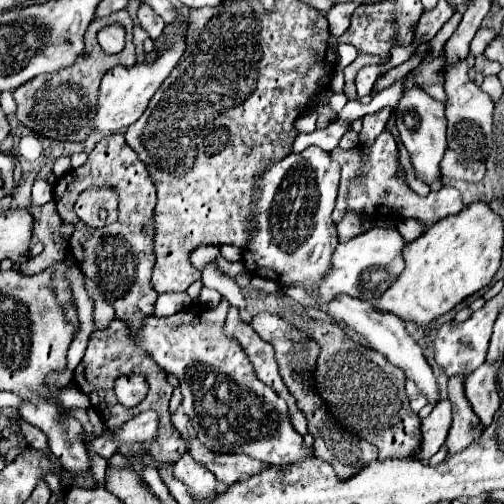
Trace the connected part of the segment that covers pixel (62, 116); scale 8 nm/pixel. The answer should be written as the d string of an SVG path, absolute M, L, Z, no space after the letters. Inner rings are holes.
M116 11L106 19L94 19L84 35L84 43L86 51L82 57L78 57L78 61L72 67L50 75L38 75L30 83L24 83L14 91L14 99L18 103L16 117L40 137L50 137L56 141L84 141L94 131L98 87L104 73L116 65L134 65L136 61L136 49L132 43L132 19L126 11ZM110 23L120 23L126 29L126 47L118 55L106 55L96 41L96 33Z

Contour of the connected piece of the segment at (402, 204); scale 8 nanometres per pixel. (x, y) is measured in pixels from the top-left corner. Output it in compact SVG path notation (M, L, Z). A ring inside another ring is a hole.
M382 131L374 145L370 149L364 147L354 147L354 149L340 149L336 147L334 151L330 151L330 157L340 165L342 175L340 175L340 187L338 187L338 199L336 199L336 207L332 213L334 223L338 223L344 215L344 211L356 211L362 215L398 215L402 219L420 219L422 223L436 223L442 217L448 215L456 215L458 211L462 211L462 197L454 187L444 185L438 193L430 193L428 197L420 197L416 195L406 183L396 181L394 173L398 167L398 149L396 149L396 141L392 137L390 131ZM362 155L368 155L368 159L362 163ZM364 177L364 183L352 183L354 179Z

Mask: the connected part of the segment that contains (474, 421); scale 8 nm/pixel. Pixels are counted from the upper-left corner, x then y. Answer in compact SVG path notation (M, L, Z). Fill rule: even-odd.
M456 375L448 381L448 399L454 405L454 421L452 421L450 433L446 437L448 455L456 455L458 451L464 451L470 443L478 441L484 431L482 421L474 415L468 399L464 397L462 381L464 381L464 377L460 377L460 375Z

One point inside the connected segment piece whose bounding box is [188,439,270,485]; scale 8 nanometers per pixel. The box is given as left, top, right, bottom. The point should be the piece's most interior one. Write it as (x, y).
(229, 468)

